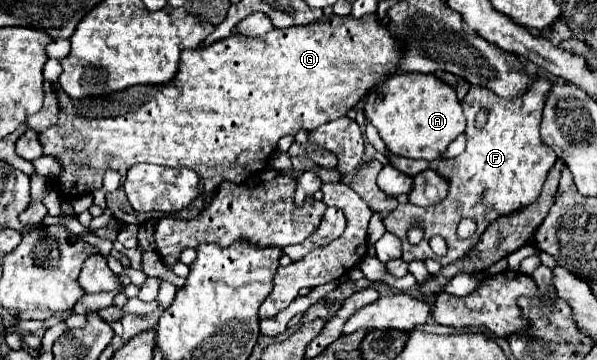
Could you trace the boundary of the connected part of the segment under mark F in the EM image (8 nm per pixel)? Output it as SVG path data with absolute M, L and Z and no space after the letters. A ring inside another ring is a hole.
M546 75L532 77L532 85L526 89L526 93L514 99L496 97L496 93L492 93L482 85L470 87L466 97L462 99L462 107L468 119L466 151L454 159L440 159L436 169L450 181L448 197L438 205L430 205L430 207L418 207L412 203L398 205L386 217L386 229L396 237L400 237L400 241L404 243L402 259L406 263L436 259L442 265L448 265L460 257L462 259L470 257L472 249L480 241L480 235L494 219L508 215L512 211L518 211L520 207L526 207L532 201L536 201L546 181L546 175L556 161L556 153L540 137L540 117L550 89L552 89L552 81ZM484 109L488 113L488 121L484 127L476 129L474 127L476 115ZM462 217L470 217L478 223L478 231L474 233L472 239L466 239L466 241L456 237L456 227ZM418 221L424 225L424 239L418 245L410 245L410 241L406 239L406 231L412 223L418 223ZM434 235L442 235L446 239L448 243L446 257L436 257L430 251L428 241Z

